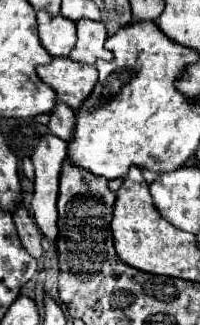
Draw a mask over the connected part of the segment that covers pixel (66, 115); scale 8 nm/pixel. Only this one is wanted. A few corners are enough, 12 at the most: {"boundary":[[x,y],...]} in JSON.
{"boundary":[[56,105],[48,127],[56,137],[74,137],[76,113]]}

